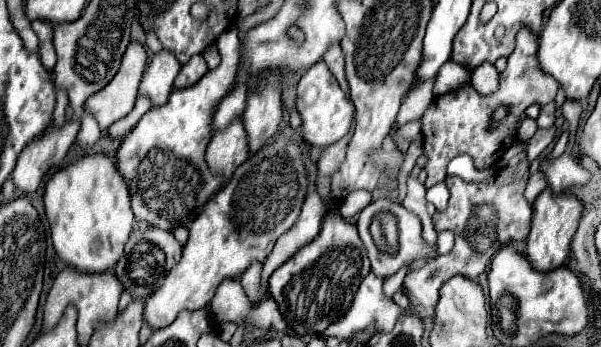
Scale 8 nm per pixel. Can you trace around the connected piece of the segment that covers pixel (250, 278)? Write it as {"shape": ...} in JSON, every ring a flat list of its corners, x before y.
{"shape":[[252,264,252,268,248,268,242,276,240,276,240,284,246,292,246,296,254,302,258,296,258,288,260,288,260,272,262,272,262,264]]}

